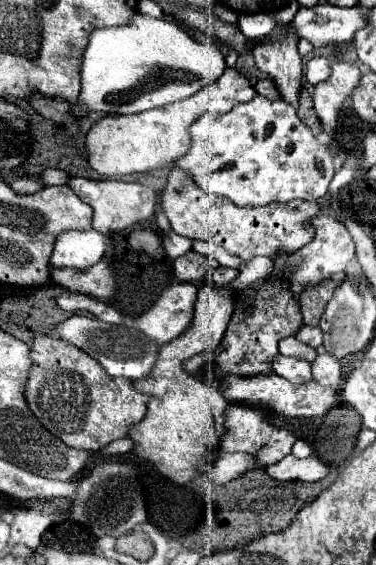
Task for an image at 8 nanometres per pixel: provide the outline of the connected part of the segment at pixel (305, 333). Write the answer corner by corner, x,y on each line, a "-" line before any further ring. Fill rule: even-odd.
302,326
296,338
298,338
300,342
316,348
316,346
322,344
322,330
320,330
318,326

